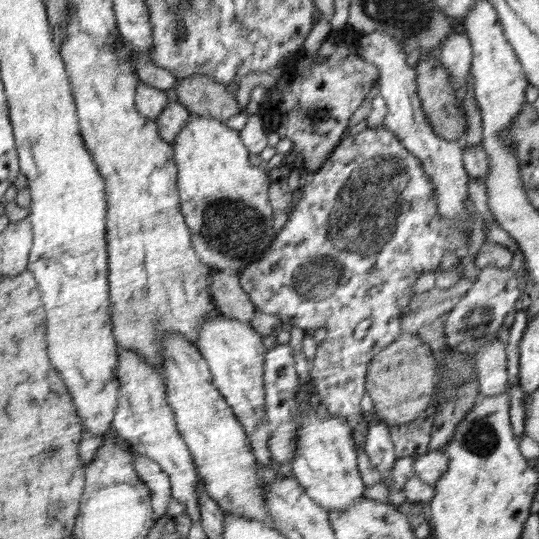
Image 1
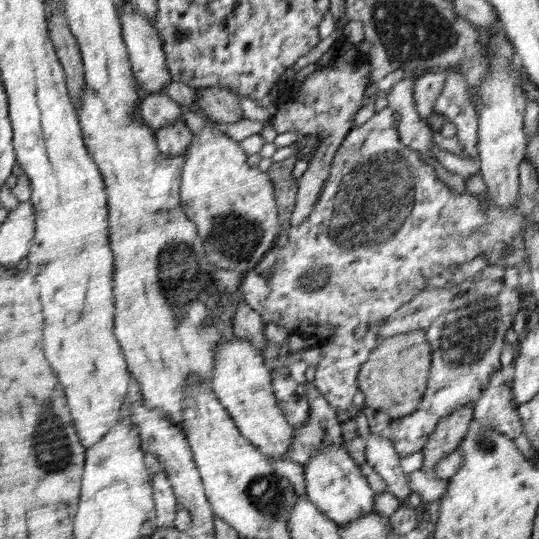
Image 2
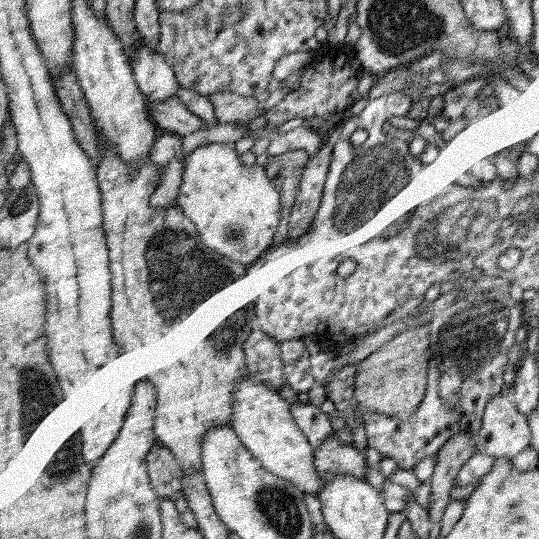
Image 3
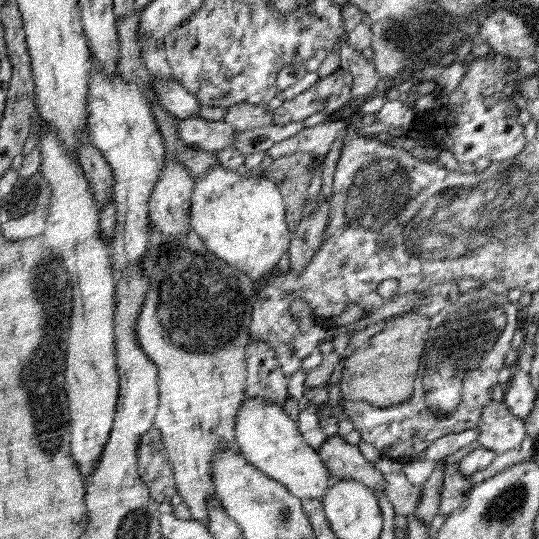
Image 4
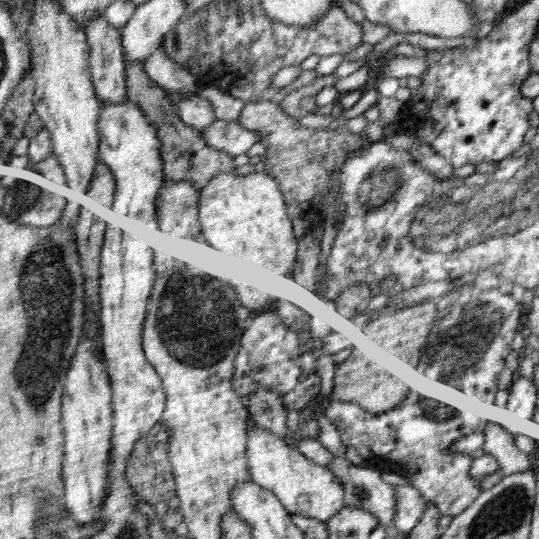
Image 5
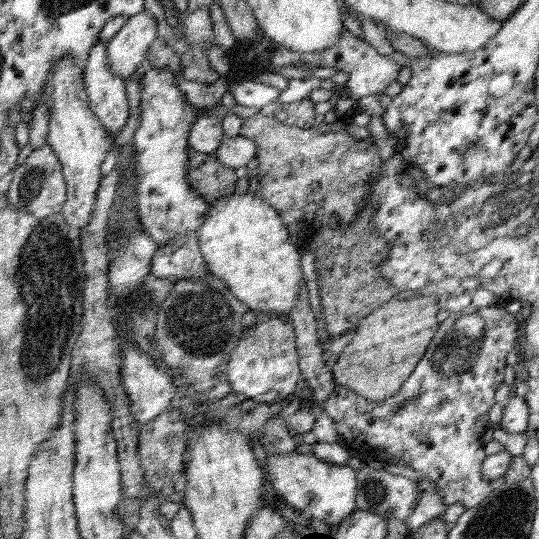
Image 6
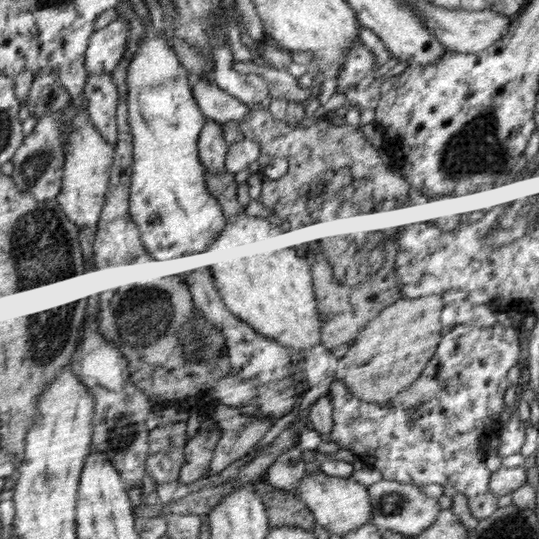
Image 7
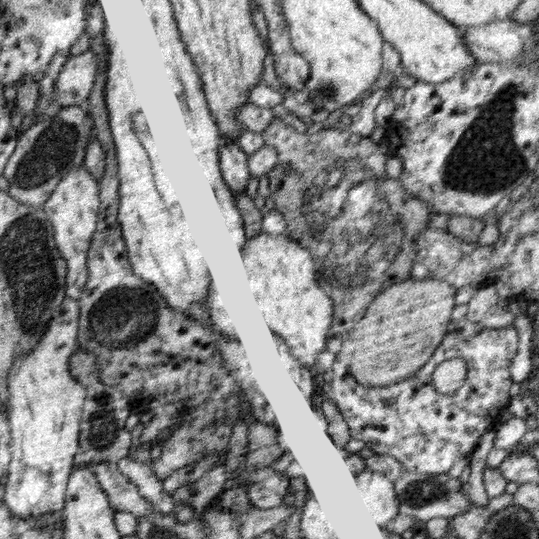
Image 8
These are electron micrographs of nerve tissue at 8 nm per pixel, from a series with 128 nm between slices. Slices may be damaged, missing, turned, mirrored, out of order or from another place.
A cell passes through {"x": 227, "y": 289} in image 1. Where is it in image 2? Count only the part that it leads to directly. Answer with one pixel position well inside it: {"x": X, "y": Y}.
{"x": 248, "y": 324}

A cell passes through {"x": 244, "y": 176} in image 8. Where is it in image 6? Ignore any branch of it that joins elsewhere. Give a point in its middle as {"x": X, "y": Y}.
{"x": 207, "y": 134}

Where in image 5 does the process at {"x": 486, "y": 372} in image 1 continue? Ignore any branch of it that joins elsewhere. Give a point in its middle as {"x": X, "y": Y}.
{"x": 499, "y": 443}

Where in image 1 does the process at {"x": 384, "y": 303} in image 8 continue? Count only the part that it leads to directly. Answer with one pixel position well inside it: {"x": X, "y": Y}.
{"x": 402, "y": 381}

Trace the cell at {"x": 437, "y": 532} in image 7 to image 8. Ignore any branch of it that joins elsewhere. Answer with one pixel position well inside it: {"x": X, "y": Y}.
{"x": 468, "y": 526}

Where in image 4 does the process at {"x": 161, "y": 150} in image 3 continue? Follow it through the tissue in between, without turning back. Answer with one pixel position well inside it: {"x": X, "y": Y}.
{"x": 170, "y": 204}

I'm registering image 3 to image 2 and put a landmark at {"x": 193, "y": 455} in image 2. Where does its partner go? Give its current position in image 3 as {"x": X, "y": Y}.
{"x": 197, "y": 460}

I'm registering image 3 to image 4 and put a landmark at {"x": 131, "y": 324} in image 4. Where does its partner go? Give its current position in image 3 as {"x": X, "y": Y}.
{"x": 124, "y": 314}

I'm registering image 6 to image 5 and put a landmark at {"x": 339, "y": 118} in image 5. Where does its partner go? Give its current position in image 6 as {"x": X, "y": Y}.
{"x": 336, "y": 125}

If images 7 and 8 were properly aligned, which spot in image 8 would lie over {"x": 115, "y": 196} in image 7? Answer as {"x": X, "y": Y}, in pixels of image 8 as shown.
{"x": 102, "y": 208}

